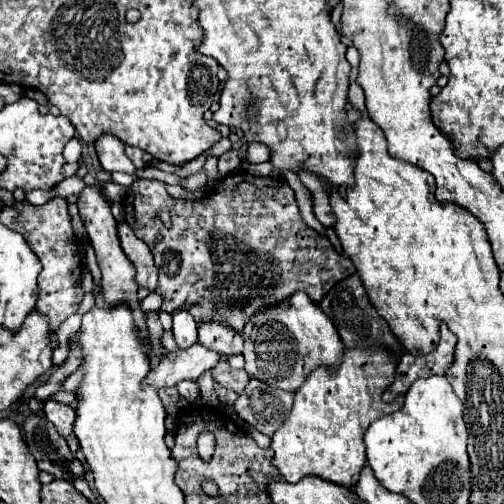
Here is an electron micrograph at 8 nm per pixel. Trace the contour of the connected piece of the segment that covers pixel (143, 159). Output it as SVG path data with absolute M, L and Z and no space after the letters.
M125 147L125 151L127 151L127 157L133 161L133 165L135 165L137 169L141 169L141 167L149 165L149 163L151 163L151 159L153 159L149 153L145 153L145 151L137 149L137 147Z

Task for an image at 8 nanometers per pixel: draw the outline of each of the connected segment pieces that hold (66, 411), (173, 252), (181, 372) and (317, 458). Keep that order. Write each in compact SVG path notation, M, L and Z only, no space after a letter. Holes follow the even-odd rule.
M45 401L45 407L43 407L47 419L57 427L59 435L65 437L71 453L75 455L77 449L79 449L79 441L73 433L73 423L75 423L75 411L69 407L69 405L63 405L63 403L57 403L57 401Z
M239 171L223 179L211 195L199 201L173 199L165 191L165 183L137 179L123 199L123 213L135 235L143 239L155 255L159 269L155 291L163 297L161 311L175 313L187 309L199 325L203 321L215 321L241 333L257 311L287 301L295 291L305 291L313 303L319 303L335 283L355 273L355 265L349 257L339 255L327 237L321 237L305 225L293 189L271 177L253 177L247 171ZM161 209L171 213L169 227L157 217Z
M195 343L185 351L165 355L161 363L149 371L143 383L155 389L175 387L179 381L185 381L185 379L195 381L201 373L213 369L217 361L219 361L219 355L215 355L215 351L207 351L207 347L201 347L199 343Z
M345 349L343 363L335 371L321 367L307 377L303 387L295 391L291 417L287 417L285 425L279 427L271 439L271 449L275 453L271 463L287 483L297 483L307 475L343 487L353 487L357 483L363 465L367 465L363 443L365 431L375 419L391 415L403 407L401 395L393 403L381 399L383 391L393 383L395 365L395 357L383 349Z

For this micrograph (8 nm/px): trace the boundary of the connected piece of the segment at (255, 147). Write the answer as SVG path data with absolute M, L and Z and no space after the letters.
M251 143L251 145L247 147L247 157L245 157L247 163L263 163L263 161L267 161L267 159L269 159L269 149L267 149L265 145L261 145L261 143Z

